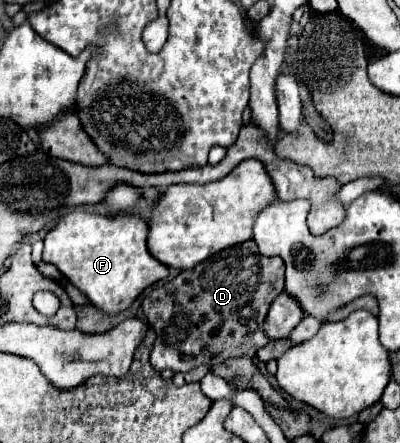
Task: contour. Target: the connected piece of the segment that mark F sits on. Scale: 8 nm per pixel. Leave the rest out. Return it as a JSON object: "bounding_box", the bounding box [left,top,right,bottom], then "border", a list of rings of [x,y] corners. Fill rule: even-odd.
{"bounding_box":[44,210,168,314],"border":[[[72,210],[66,214],[44,238],[44,262],[54,264],[78,290],[86,292],[90,302],[106,314],[118,314],[130,308],[130,304],[154,282],[168,276],[168,266],[158,262],[146,246],[148,222],[138,214],[102,216],[86,210]]]}

